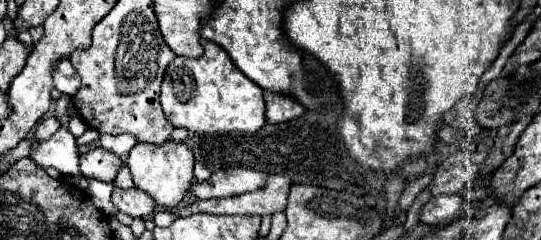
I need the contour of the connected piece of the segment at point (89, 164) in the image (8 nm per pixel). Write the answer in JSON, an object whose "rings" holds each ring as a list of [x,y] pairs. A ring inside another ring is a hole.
{"rings":[[[97,147],[97,149],[83,153],[79,157],[79,165],[81,165],[81,173],[85,177],[95,177],[101,181],[113,181],[119,167],[123,165],[123,159],[117,157],[115,153],[107,151],[107,149],[103,149],[103,147]]]}

